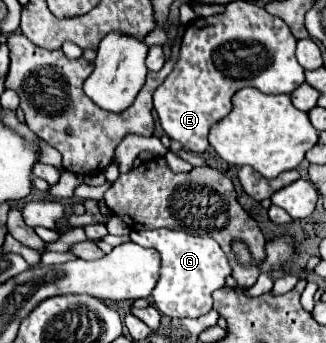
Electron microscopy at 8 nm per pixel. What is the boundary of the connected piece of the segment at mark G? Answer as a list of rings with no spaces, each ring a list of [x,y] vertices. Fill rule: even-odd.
[[[168,228],[130,232],[130,238],[140,246],[152,246],[160,254],[160,278],[152,292],[152,300],[162,314],[170,318],[198,318],[212,310],[212,292],[224,288],[226,278],[232,276],[228,258],[216,240]]]

